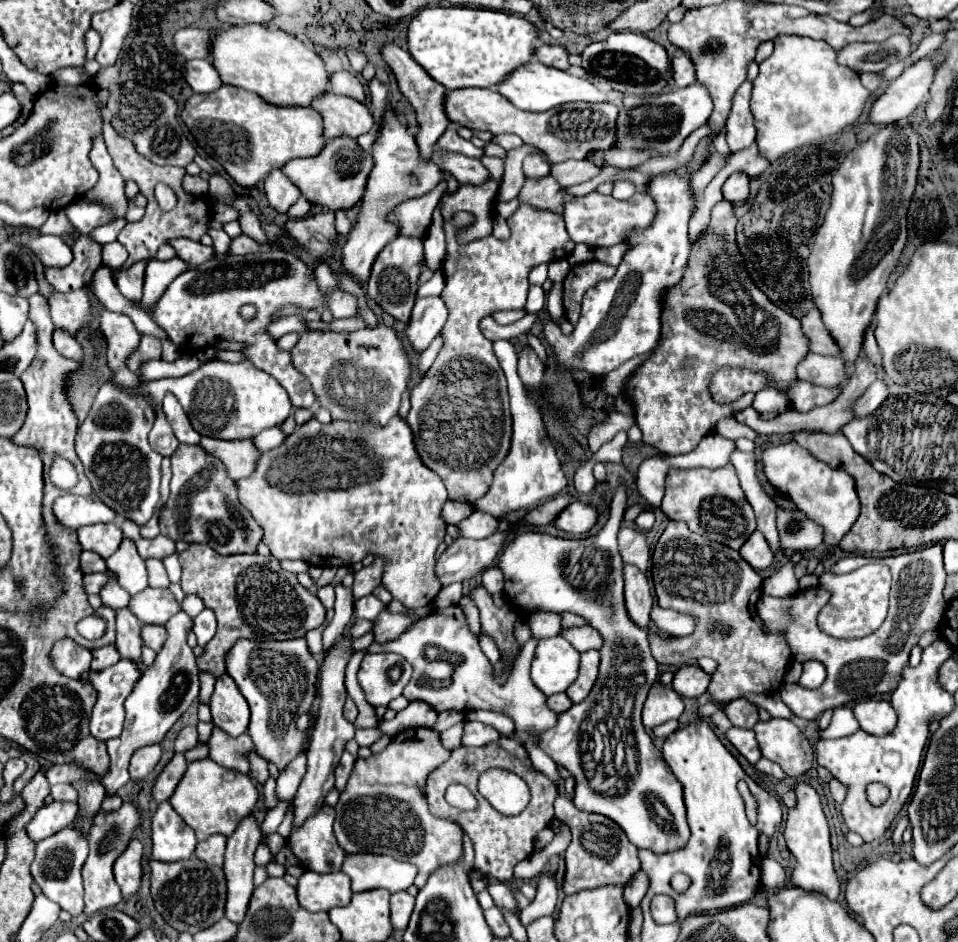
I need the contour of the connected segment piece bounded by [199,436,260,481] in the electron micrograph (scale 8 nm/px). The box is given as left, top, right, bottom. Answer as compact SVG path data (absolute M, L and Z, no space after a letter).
M202 436L199 445L218 461L224 461L228 475L236 481L240 477L246 477L256 469L256 461L260 457L260 451L254 447L250 439L246 441L224 441L213 437Z

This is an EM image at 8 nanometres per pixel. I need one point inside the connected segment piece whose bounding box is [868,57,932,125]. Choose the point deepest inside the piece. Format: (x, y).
(904, 95)

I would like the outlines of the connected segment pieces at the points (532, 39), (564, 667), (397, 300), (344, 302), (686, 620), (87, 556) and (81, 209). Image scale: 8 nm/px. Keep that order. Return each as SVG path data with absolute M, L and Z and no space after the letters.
M470 7L422 9L408 27L408 51L446 89L496 87L516 67L532 61L538 29L524 17Z
M562 637L540 639L532 659L532 681L546 695L566 691L578 677L580 653Z
M400 235L396 241L392 241L392 245L386 245L380 251L380 257L376 257L374 265L372 265L372 273L368 279L368 295L392 317L396 317L398 321L408 323L410 321L410 313L416 301L416 291L418 291L418 277L420 277L420 269L424 265L424 247L422 247L422 239L416 237L404 237Z
M334 291L330 295L330 299L326 301L334 319L340 319L340 317L358 317L360 315L360 307L358 307L358 299L348 293L348 291Z
M658 605L652 607L650 611L650 621L664 633L672 633L672 635L688 635L688 631L692 631L692 625L696 621L692 621L692 617L670 611L670 609L660 609Z
M84 551L80 557L80 565L84 569L84 573L96 573L96 571L106 571L106 561L94 553L94 551Z
M84 199L72 201L72 205L66 207L66 215L82 235L86 235L94 227L100 227L114 219L112 213L108 213L106 209L100 209L96 203L86 203Z

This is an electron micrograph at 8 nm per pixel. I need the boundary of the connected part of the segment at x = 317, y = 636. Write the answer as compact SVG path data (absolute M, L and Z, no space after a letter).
M318 627L318 629L312 629L306 633L308 647L312 649L312 653L322 653L322 631L324 631L324 627Z

